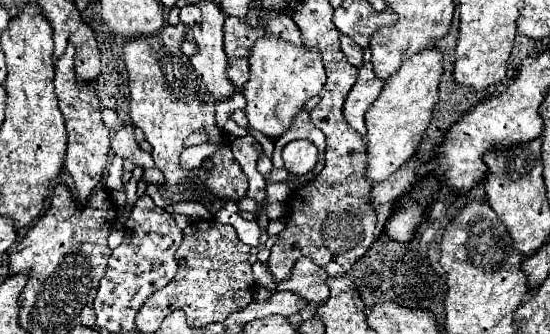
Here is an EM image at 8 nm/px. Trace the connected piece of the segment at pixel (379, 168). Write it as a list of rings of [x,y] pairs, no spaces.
[[[423,49],[415,53],[403,67],[385,83],[381,95],[367,109],[367,173],[369,183],[381,183],[395,173],[417,149],[429,121],[433,105],[437,103],[437,87],[443,73],[443,55],[437,49]]]

